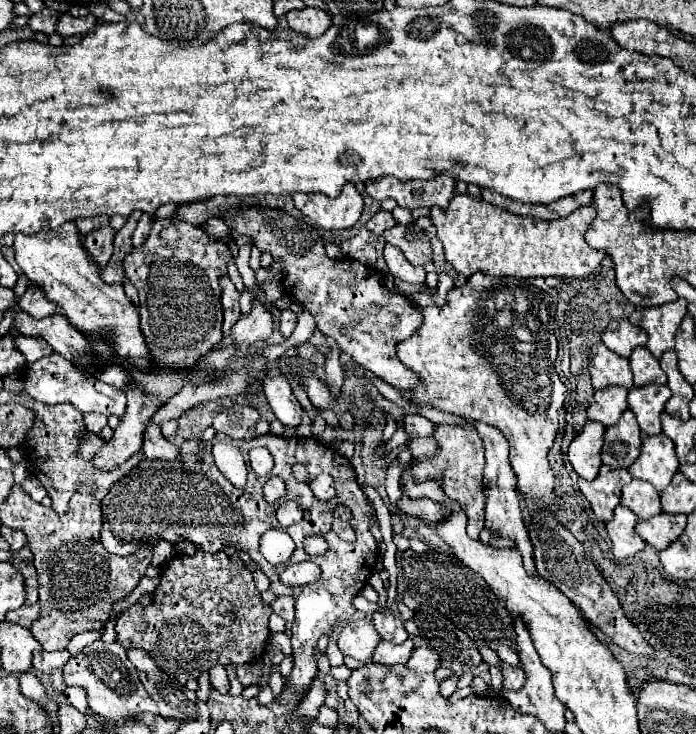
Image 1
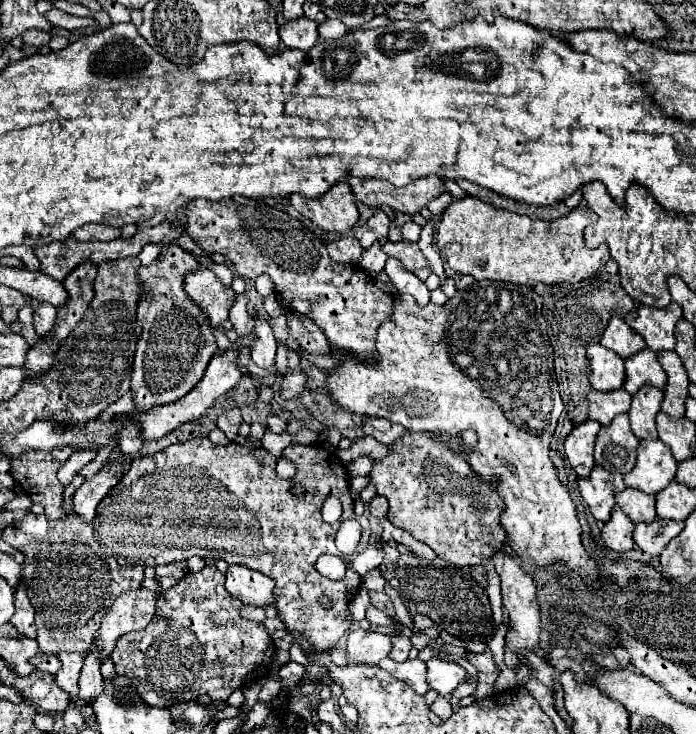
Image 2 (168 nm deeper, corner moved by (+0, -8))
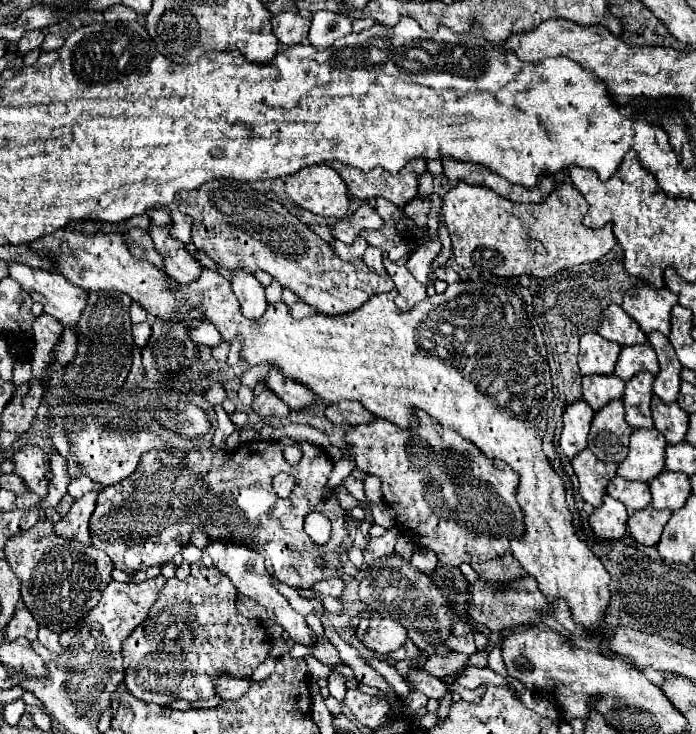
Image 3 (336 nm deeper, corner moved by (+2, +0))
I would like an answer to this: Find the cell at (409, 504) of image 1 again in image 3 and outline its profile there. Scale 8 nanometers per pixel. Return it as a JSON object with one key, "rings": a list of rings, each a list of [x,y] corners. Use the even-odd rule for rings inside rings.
{"rings":[[[417,412],[417,426],[413,428],[399,428],[379,418],[351,426],[345,432],[345,442],[351,446],[357,468],[381,478],[383,498],[395,510],[399,530],[411,536],[415,546],[431,548],[441,566],[459,566],[461,562],[473,566],[503,556],[509,550],[509,540],[525,534],[525,514],[515,500],[519,476],[511,470],[511,466],[487,458],[475,444],[449,428],[439,428],[437,434],[437,420],[425,412]]]}

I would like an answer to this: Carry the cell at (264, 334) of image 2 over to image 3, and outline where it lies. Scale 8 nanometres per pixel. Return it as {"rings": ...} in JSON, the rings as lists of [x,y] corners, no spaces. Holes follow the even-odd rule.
{"rings":[[[237,268],[233,272],[233,292],[241,302],[241,310],[247,318],[257,320],[265,308],[267,308],[267,300],[265,300],[265,288],[263,284],[249,272],[245,272],[243,268]]]}

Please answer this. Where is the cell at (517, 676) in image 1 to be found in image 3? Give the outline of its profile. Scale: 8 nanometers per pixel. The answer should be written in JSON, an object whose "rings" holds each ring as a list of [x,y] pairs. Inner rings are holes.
{"rings":[[[449,652],[449,654],[433,654],[425,660],[423,670],[427,670],[427,674],[433,674],[435,678],[443,678],[447,674],[453,674],[455,670],[463,670],[463,666],[467,664],[467,654],[461,652]]]}

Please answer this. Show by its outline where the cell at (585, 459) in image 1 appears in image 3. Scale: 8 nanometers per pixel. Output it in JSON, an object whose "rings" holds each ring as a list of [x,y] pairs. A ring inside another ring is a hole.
{"rings":[[[577,400],[565,406],[563,412],[563,432],[559,438],[559,446],[567,458],[587,448],[587,434],[593,420],[593,408],[585,400]]]}

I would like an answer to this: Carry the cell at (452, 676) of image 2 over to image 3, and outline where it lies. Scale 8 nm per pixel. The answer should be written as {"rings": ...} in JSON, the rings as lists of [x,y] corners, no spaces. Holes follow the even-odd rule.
{"rings":[[[475,666],[465,668],[465,672],[461,672],[461,676],[457,678],[455,684],[465,686],[465,688],[477,688],[477,686],[481,686],[481,684],[485,684],[485,686],[489,686],[489,684],[493,684],[493,686],[507,686],[507,688],[511,688],[511,690],[517,694],[517,690],[507,682],[505,676],[493,672],[493,670],[487,668],[487,666],[485,666],[485,668],[475,668]]]}

